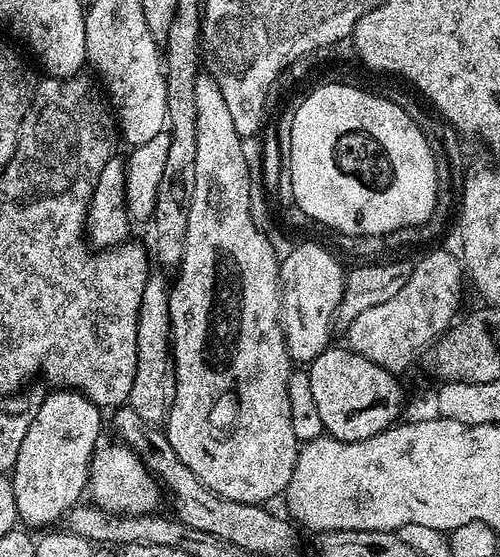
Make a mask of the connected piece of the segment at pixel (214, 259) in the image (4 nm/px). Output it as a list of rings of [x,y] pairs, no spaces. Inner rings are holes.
[[[203,70],[200,71],[199,77],[197,78],[197,83],[195,85],[195,103],[197,105],[197,187],[193,189],[193,206],[189,206],[189,238],[185,242],[185,254],[183,255],[183,261],[179,264],[177,269],[177,275],[179,277],[173,280],[170,285],[169,291],[171,297],[169,298],[169,318],[171,323],[169,325],[169,344],[173,349],[173,356],[175,352],[175,397],[170,397],[169,407],[165,412],[165,435],[169,446],[173,446],[173,454],[177,454],[179,461],[185,466],[189,466],[189,470],[193,470],[193,474],[199,472],[196,478],[203,482],[207,480],[204,486],[211,484],[208,489],[214,492],[217,496],[224,496],[226,500],[232,500],[233,502],[245,502],[246,504],[262,504],[266,505],[267,500],[271,500],[274,496],[282,497],[286,493],[289,482],[293,478],[293,470],[297,466],[297,458],[299,457],[299,450],[301,447],[301,441],[297,438],[297,434],[293,434],[293,425],[289,419],[289,378],[291,377],[293,371],[293,361],[289,350],[287,349],[287,342],[283,337],[283,325],[280,323],[279,317],[279,266],[281,261],[277,258],[277,255],[273,252],[273,246],[270,245],[269,238],[260,229],[257,228],[255,222],[253,222],[253,214],[250,213],[250,176],[248,163],[245,162],[244,151],[242,149],[242,142],[244,137],[237,134],[237,126],[233,126],[233,114],[229,114],[229,102],[225,102],[225,97],[221,94],[221,86],[217,86],[217,82],[211,76],[211,73]],[[222,392],[235,392],[235,396],[239,399],[239,417],[236,418],[235,424],[236,428],[232,430],[228,436],[215,436],[215,432],[211,429],[211,403],[214,402],[215,396],[219,396]]]

